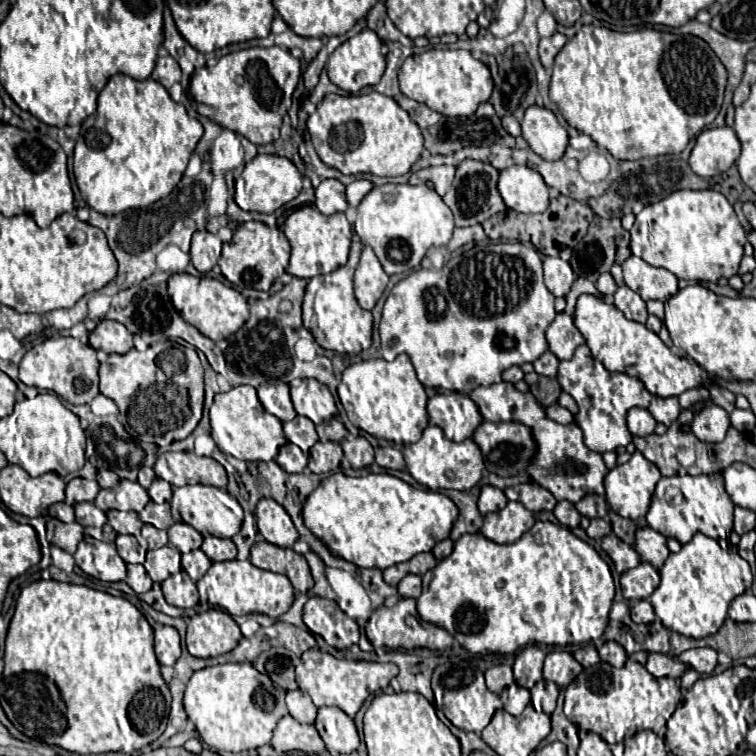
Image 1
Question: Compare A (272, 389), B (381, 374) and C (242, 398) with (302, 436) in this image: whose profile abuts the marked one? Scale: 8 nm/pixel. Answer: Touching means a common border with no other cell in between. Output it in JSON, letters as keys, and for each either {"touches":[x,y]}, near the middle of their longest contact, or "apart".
{"A":{"touches":[290,419]},"B":"apart","C":{"touches":[284,432]}}

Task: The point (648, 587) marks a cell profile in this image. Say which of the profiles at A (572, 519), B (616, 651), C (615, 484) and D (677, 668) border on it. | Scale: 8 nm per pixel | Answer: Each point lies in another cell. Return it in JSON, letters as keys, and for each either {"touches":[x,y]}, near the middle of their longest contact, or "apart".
{"A":"apart","B":"apart","C":"apart","D":"apart"}

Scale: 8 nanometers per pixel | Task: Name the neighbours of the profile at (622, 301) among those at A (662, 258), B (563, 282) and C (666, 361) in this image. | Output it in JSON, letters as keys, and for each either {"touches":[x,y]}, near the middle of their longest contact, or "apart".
{"A":"apart","B":"apart","C":{"touches":[626,316]}}

